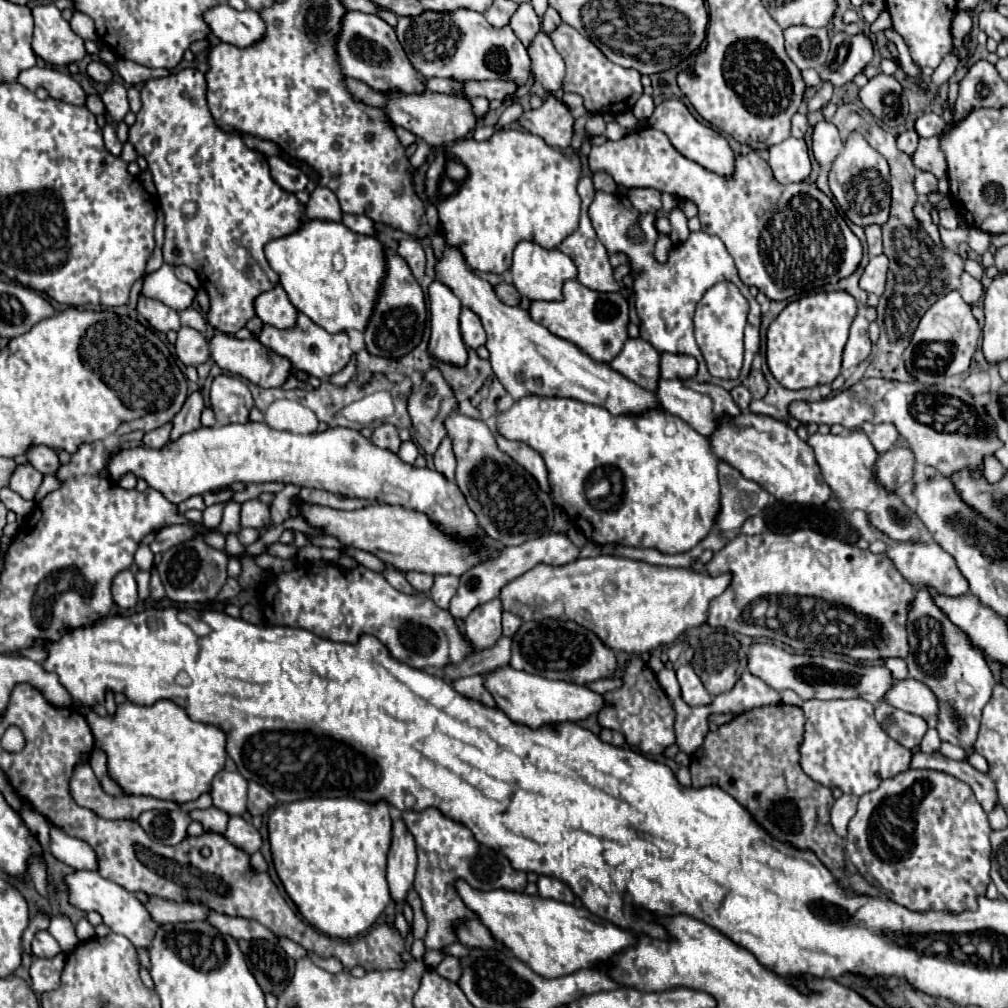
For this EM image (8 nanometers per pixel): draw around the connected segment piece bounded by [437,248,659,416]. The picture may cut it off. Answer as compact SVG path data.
M449 248L443 260L437 262L437 278L453 290L453 294L461 300L463 306L467 306L481 318L483 328L487 332L485 346L491 354L489 360L493 372L515 402L531 394L563 396L603 406L615 416L641 414L643 410L659 406L657 398L649 390L627 380L625 376L615 372L609 364L591 360L571 342L553 336L545 326L531 320L527 310L503 304L495 296L493 286L471 272L471 268L465 264L463 254L457 248Z

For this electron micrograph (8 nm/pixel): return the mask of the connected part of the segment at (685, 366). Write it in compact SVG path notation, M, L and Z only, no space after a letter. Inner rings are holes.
M661 354L661 378L693 378L697 374L697 360L683 354Z

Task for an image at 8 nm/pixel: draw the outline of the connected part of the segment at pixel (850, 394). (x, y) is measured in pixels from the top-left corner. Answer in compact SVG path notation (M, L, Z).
M861 378L849 390L839 392L831 400L795 402L795 404L791 404L789 412L793 418L801 420L803 424L811 424L811 422L827 424L827 426L841 424L847 430L855 430L863 422L873 422L873 424L891 422L897 428L897 432L913 448L917 462L937 468L943 476L951 476L955 470L961 470L963 466L969 466L973 476L979 476L981 474L979 470L983 468L983 456L993 454L1001 446L1001 442L995 436L993 422L987 416L983 416L981 428L977 426L977 428L965 430L963 434L961 432L937 432L933 426L921 424L911 412L913 402L919 394L921 394L919 382L897 382L897 380L887 380L887 378Z

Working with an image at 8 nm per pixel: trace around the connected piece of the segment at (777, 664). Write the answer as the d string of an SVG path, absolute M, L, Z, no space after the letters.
M753 644L749 648L749 672L769 684L773 690L795 690L803 700L831 700L831 698L863 698L877 704L885 698L885 692L895 684L895 678L883 664L851 664L845 660L791 654L775 644Z

